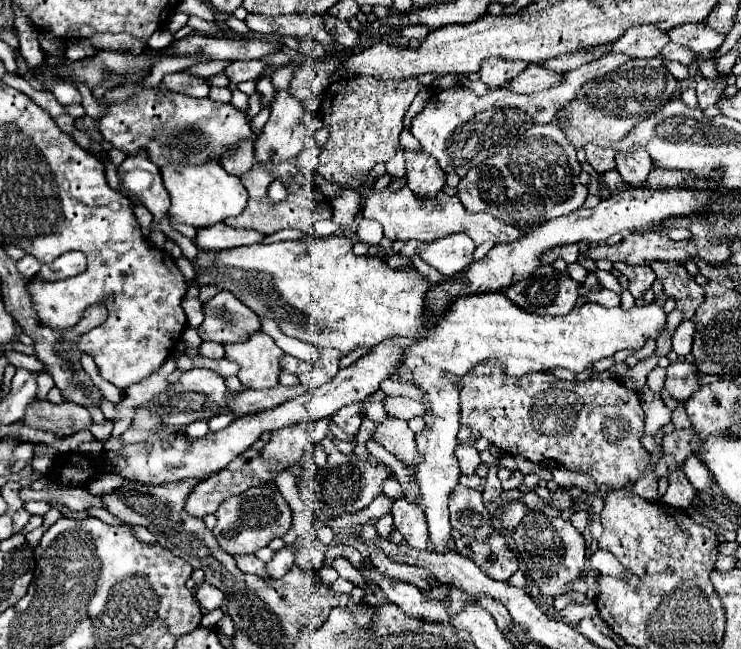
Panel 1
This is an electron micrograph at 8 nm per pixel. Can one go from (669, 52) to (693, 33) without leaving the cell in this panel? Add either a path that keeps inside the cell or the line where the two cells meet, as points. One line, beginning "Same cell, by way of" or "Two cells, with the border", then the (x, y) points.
Two cells, with the border (671, 41), (675, 42), (676, 44), (680, 44), (680, 46), (688, 47), (690, 50), (692, 50), (693, 53), (696, 53), (699, 57)

